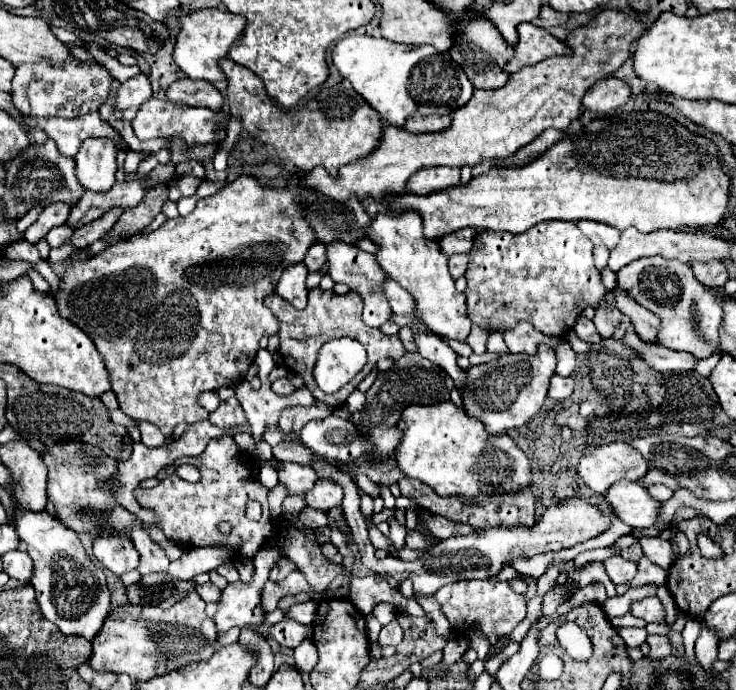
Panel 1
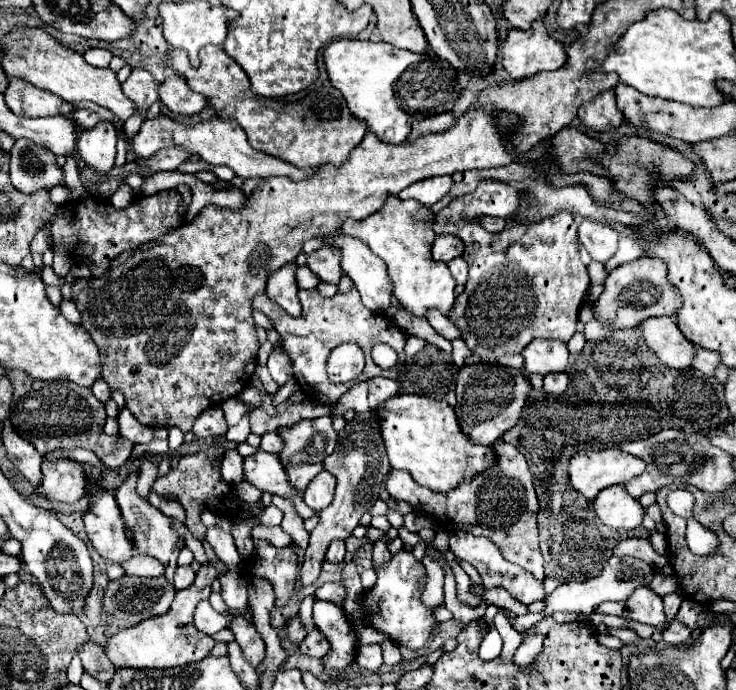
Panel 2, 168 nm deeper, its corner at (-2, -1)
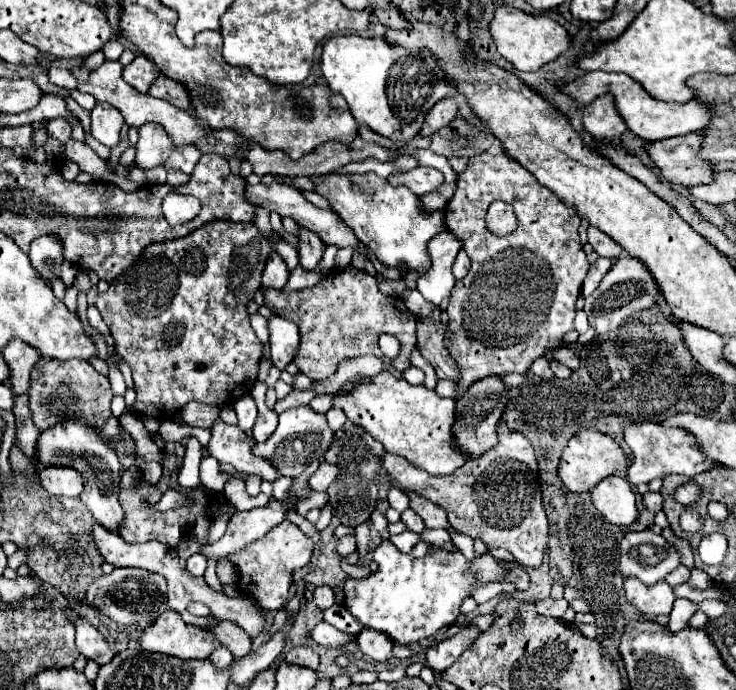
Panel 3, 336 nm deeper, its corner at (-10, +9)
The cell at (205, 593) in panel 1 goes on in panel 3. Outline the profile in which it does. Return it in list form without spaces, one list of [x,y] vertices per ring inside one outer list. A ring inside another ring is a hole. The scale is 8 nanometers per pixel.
[[[221,560],[217,562],[217,578],[221,580],[221,584],[233,584],[239,580],[239,572],[235,566],[231,566],[229,560]]]

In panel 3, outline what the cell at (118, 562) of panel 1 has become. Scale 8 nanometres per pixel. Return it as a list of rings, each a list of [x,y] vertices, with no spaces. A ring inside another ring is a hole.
[[[67,420],[59,426],[53,426],[51,430],[41,432],[37,442],[37,460],[39,460],[39,468],[57,464],[79,470],[85,478],[85,490],[81,494],[83,504],[91,510],[99,526],[107,530],[115,530],[119,534],[119,526],[123,526],[123,508],[119,502],[121,464],[113,448],[97,434],[95,428],[85,426],[81,420]]]

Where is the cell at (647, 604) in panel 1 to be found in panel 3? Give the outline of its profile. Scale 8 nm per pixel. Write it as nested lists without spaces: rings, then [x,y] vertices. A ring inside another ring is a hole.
[[[627,578],[623,588],[627,600],[645,616],[669,614],[673,608],[673,588],[665,580],[655,586],[645,586],[637,578]]]

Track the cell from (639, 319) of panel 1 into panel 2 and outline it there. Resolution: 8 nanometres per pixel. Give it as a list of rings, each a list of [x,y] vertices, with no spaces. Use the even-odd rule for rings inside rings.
[[[661,316],[639,324],[647,346],[659,356],[659,360],[675,370],[691,370],[697,348],[679,332],[673,318]]]

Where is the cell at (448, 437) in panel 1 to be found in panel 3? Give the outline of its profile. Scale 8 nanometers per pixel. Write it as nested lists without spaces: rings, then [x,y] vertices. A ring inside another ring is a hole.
[[[381,372],[371,380],[363,380],[349,394],[337,394],[333,406],[345,410],[347,418],[363,426],[375,440],[379,440],[389,454],[407,458],[413,466],[435,474],[453,474],[467,462],[467,456],[459,454],[451,426],[455,422],[455,400],[443,398],[435,390],[423,384],[409,384],[403,378],[395,378],[389,372]]]

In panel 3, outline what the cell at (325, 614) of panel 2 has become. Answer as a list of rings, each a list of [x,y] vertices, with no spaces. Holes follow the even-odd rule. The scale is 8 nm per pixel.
[[[319,586],[319,588],[315,588],[315,604],[317,604],[317,608],[319,610],[327,610],[327,608],[331,608],[333,604],[335,604],[335,594],[333,594],[333,588],[329,588],[329,586]]]

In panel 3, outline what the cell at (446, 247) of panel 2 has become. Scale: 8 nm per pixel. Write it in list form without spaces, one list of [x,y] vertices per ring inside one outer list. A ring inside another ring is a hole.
[[[441,232],[429,242],[429,256],[431,256],[431,270],[419,278],[417,290],[435,306],[441,304],[445,296],[451,294],[455,286],[455,278],[451,274],[453,260],[461,250],[461,242],[449,232]]]

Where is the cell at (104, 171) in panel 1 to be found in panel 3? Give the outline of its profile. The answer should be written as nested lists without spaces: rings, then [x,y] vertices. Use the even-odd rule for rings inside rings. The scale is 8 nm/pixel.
[[[97,102],[97,106],[91,110],[91,136],[101,144],[115,148],[121,140],[121,126],[123,116],[119,114],[119,110],[115,110],[115,106]]]

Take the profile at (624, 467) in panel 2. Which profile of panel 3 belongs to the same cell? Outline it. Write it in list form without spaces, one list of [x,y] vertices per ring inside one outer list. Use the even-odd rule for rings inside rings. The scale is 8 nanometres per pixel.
[[[579,430],[563,450],[561,464],[559,464],[559,478],[571,492],[589,492],[603,478],[615,472],[625,472],[629,464],[631,462],[627,460],[623,448],[611,436],[601,434],[597,430]]]

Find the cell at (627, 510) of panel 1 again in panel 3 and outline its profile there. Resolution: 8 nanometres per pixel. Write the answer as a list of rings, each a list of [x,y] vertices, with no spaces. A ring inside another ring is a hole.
[[[617,474],[601,480],[591,490],[591,500],[595,508],[607,518],[609,524],[629,526],[637,520],[637,496],[629,482]]]

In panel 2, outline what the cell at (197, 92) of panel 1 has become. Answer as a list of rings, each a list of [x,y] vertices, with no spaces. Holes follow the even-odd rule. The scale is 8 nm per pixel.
[[[169,76],[159,86],[159,100],[171,112],[181,114],[181,116],[193,116],[207,106],[205,96],[199,96],[197,92],[191,92],[191,88],[187,88],[187,82],[181,80],[181,76]]]

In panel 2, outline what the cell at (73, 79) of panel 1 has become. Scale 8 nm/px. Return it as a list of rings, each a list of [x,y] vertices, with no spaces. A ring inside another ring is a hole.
[[[9,78],[9,86],[3,94],[9,110],[25,118],[41,118],[41,116],[55,116],[55,114],[67,116],[73,110],[71,104],[65,102],[63,98],[47,90],[39,90],[33,84],[27,84],[25,80]]]

